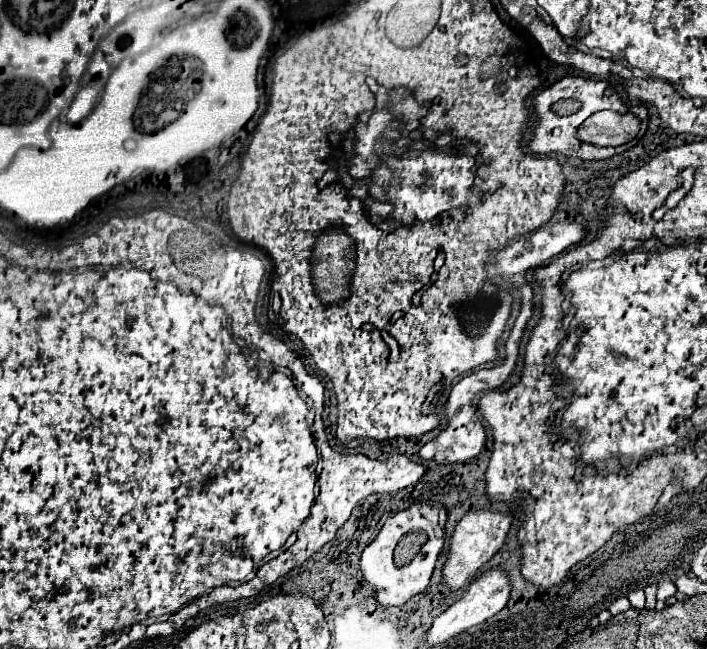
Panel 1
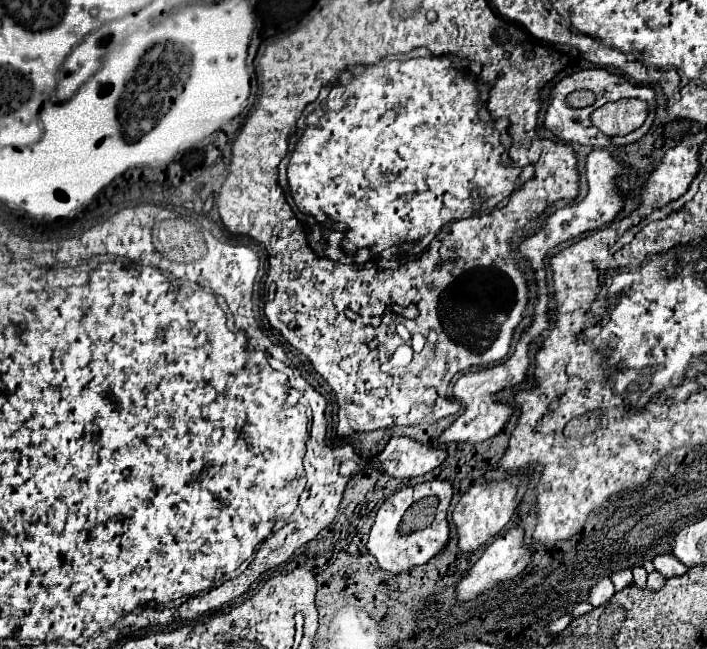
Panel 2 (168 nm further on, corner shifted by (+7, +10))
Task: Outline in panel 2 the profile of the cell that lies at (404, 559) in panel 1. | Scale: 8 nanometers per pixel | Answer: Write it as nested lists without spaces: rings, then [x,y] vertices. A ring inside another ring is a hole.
[[[425,481],[415,487],[405,487],[391,495],[377,511],[375,523],[371,527],[367,539],[367,551],[379,563],[379,569],[389,571],[393,575],[405,573],[413,567],[425,565],[433,555],[437,555],[449,539],[449,525],[447,525],[447,509],[451,503],[453,489],[447,481]],[[415,505],[415,513],[409,511]],[[407,515],[407,529],[401,529],[401,521]]]

